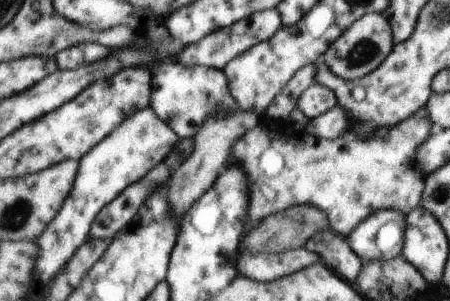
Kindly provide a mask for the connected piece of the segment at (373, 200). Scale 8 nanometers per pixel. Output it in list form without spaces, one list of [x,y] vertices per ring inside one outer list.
[[[422,107],[408,119],[390,127],[384,134],[368,139],[338,137],[337,139],[318,139],[306,133],[295,133],[284,130],[283,125],[273,123],[269,128],[256,126],[246,131],[232,147],[229,148],[228,166],[238,166],[246,176],[247,200],[245,226],[242,236],[256,227],[262,219],[294,205],[314,205],[321,209],[329,219],[329,228],[334,233],[345,237],[362,223],[373,212],[392,209],[401,215],[408,214],[419,206],[424,194],[424,178],[413,168],[413,154],[418,146],[429,138],[432,130],[426,107]]]

